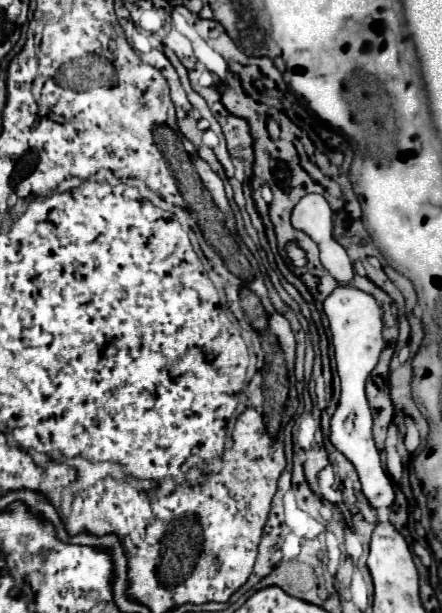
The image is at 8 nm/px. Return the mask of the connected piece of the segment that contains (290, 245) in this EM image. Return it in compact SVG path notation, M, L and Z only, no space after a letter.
M290 240L290 242L286 242L286 246L284 246L284 250L286 250L286 256L290 258L290 262L292 262L292 266L296 266L296 268L300 268L300 266L306 266L308 264L308 256L306 256L306 252L294 242L294 240Z

